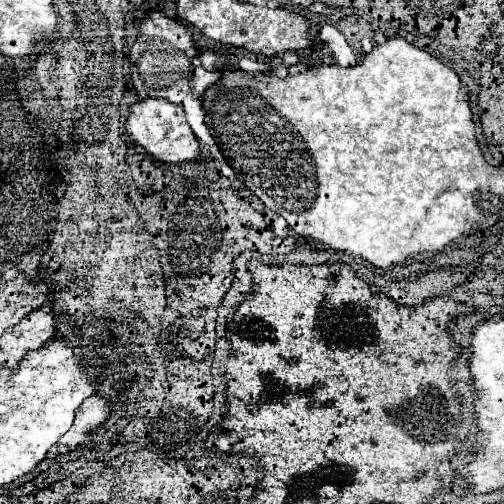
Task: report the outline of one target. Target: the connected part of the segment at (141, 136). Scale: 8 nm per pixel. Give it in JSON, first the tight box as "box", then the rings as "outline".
{"box":[124,98,200,164],"outline":[[[146,98],[130,106],[130,114],[124,126],[126,134],[132,138],[132,144],[144,148],[152,158],[164,164],[182,164],[198,160],[200,156],[200,142],[194,136],[190,124],[186,122],[184,110],[180,104],[172,104],[160,98]]]}

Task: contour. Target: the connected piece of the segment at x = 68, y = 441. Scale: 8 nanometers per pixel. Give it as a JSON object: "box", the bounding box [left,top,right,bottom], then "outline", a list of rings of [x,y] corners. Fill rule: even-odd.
{"box":[48,394,110,456],"outline":[[[100,394],[84,400],[82,406],[76,410],[76,418],[74,418],[74,424],[72,424],[70,432],[56,446],[50,448],[48,456],[62,454],[66,450],[74,450],[74,448],[82,446],[88,440],[88,432],[96,430],[106,420],[108,406],[110,404]]]}

